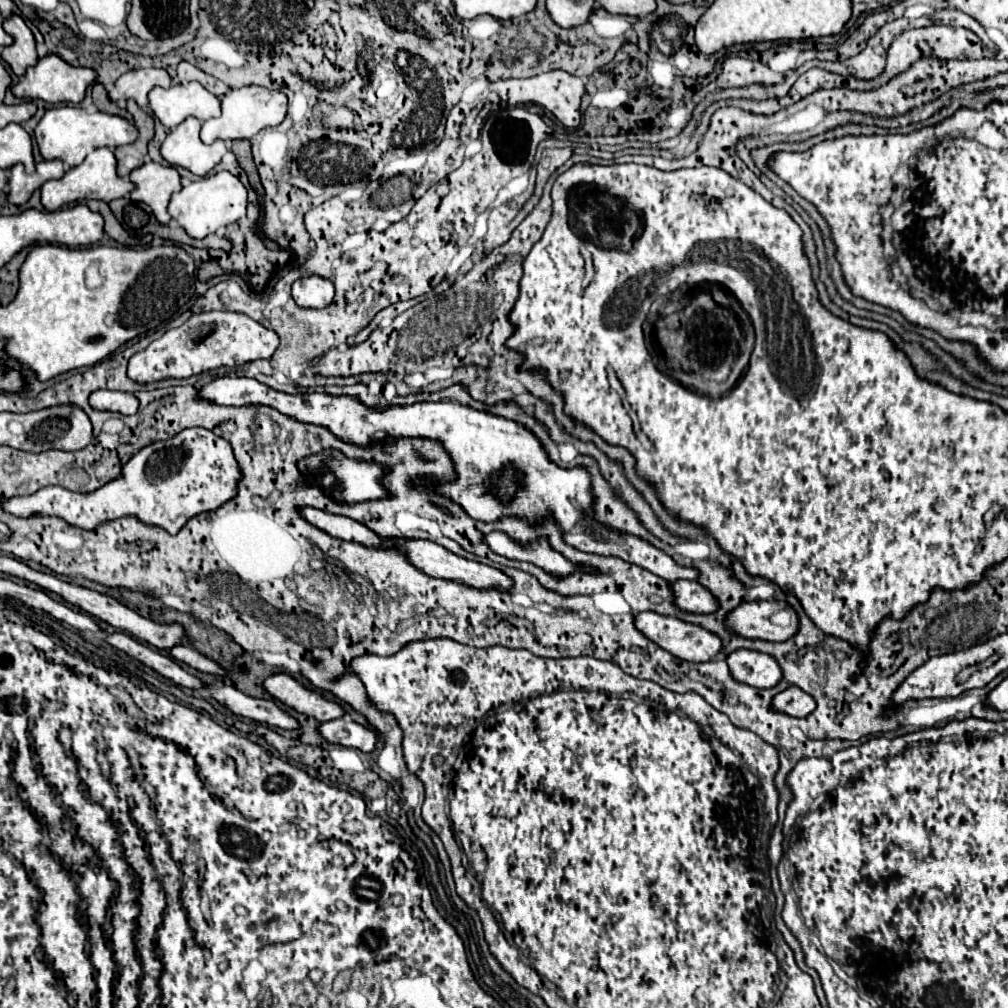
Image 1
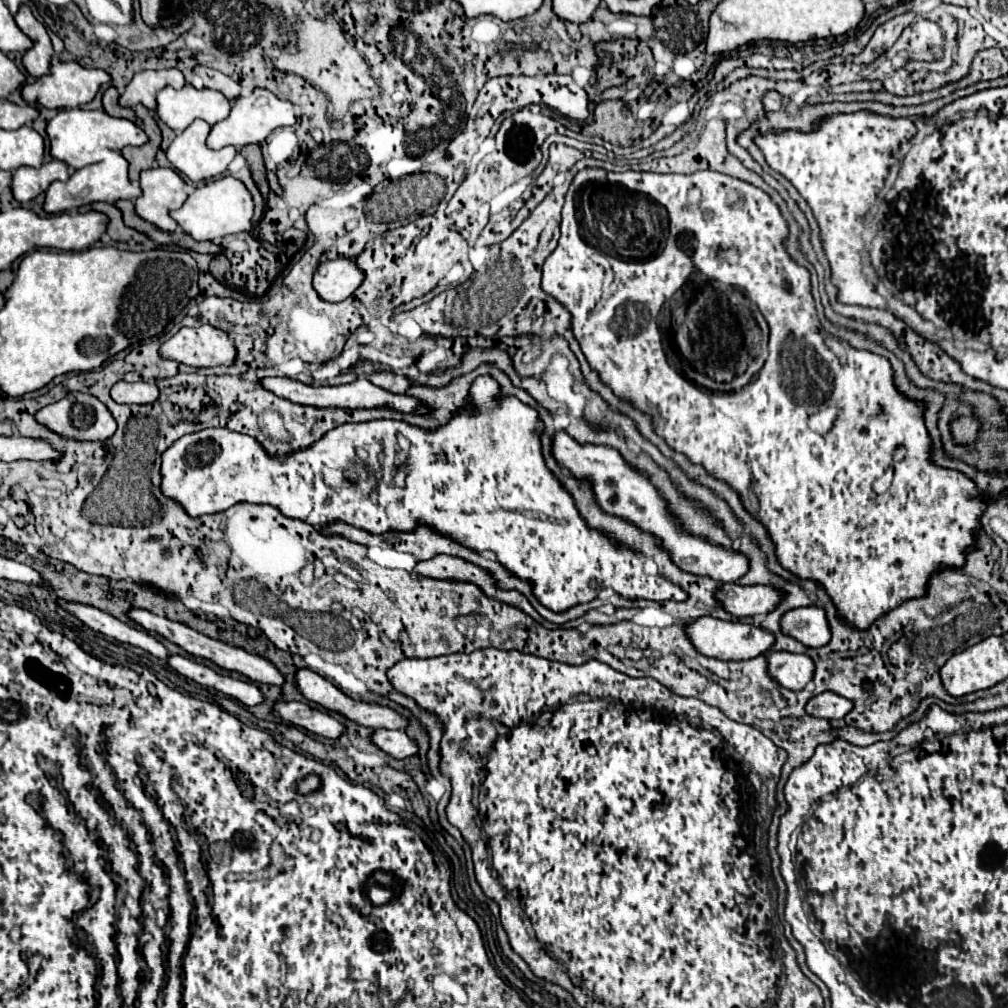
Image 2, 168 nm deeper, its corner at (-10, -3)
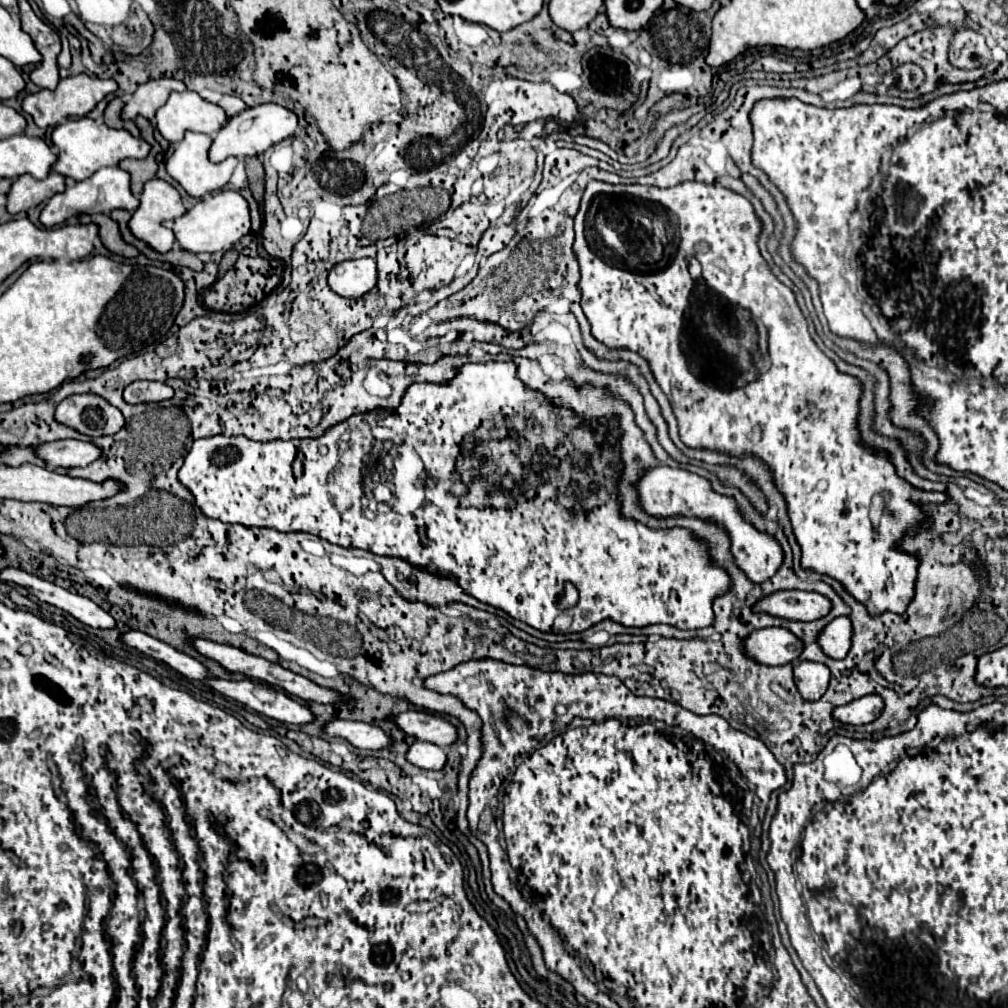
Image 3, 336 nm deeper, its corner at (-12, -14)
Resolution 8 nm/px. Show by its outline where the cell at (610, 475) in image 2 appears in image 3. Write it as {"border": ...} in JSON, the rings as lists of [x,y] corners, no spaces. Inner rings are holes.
{"border":[[[656,466],[652,470],[646,470],[646,474],[638,482],[638,494],[644,510],[652,516],[666,518],[666,516],[698,516],[698,518],[712,518],[730,532],[732,538],[732,554],[736,558],[736,564],[746,572],[746,576],[754,582],[764,582],[772,578],[778,568],[784,562],[784,552],[778,540],[768,534],[756,530],[740,512],[736,500],[732,496],[724,496],[712,490],[712,484],[708,478],[702,478],[694,472],[682,470],[682,468],[670,468],[670,466]]]}

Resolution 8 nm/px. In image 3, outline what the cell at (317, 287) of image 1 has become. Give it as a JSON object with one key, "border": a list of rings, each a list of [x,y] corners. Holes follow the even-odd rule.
{"border":[[[374,258],[344,260],[330,270],[330,288],[344,298],[360,298],[378,282],[378,268]]]}

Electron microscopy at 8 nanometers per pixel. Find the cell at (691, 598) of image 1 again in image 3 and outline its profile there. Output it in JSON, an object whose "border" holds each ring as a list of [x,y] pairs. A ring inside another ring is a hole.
{"border":[[[784,590],[772,594],[770,598],[762,598],[754,606],[754,612],[766,612],[770,616],[780,616],[788,620],[818,620],[824,618],[832,610],[832,602],[818,592],[802,592],[802,590]]]}

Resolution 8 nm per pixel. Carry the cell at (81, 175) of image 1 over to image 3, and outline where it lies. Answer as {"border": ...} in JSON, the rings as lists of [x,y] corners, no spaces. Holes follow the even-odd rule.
{"border":[[[110,166],[110,168],[100,168],[90,178],[76,182],[72,188],[66,188],[60,194],[54,194],[48,200],[48,204],[44,206],[44,210],[40,214],[40,222],[46,228],[52,228],[56,224],[66,222],[70,216],[76,216],[76,214],[96,214],[96,212],[110,214],[116,208],[124,208],[128,212],[134,212],[138,208],[138,204],[140,202],[130,192],[130,174],[126,174],[118,166]]]}

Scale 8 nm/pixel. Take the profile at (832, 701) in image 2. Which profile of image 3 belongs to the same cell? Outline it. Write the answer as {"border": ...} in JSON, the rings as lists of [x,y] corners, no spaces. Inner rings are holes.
{"border":[[[872,694],[872,696],[864,696],[850,704],[836,708],[834,718],[844,724],[854,724],[854,726],[868,724],[868,722],[874,722],[882,714],[882,708],[884,708],[884,700],[876,694]]]}

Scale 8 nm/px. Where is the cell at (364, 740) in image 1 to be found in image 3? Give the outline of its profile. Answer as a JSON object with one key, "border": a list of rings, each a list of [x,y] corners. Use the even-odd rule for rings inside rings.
{"border":[[[414,742],[408,748],[406,758],[424,770],[442,770],[446,766],[446,750],[432,742]]]}

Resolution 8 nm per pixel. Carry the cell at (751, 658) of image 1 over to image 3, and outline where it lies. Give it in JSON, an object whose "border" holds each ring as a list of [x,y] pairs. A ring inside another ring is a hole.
{"border":[[[798,662],[794,680],[804,700],[820,700],[830,682],[830,668],[820,662]]]}

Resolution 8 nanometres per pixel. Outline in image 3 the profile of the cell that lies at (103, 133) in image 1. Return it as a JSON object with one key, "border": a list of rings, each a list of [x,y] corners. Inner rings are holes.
{"border":[[[92,118],[68,120],[56,126],[52,132],[52,142],[58,148],[58,162],[52,166],[52,170],[74,180],[86,180],[96,170],[118,166],[118,162],[126,158],[146,158],[150,152],[150,146],[144,140],[134,138],[126,130],[112,130]]]}

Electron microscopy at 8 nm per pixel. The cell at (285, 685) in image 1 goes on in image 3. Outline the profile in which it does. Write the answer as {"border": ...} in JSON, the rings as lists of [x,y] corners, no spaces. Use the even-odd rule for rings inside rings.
{"border":[[[408,710],[394,720],[408,736],[414,736],[416,740],[434,742],[442,748],[448,748],[458,740],[456,726],[438,714],[430,714],[424,710]]]}

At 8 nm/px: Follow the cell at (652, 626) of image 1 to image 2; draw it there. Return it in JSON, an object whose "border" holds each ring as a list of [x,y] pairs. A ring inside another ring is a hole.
{"border":[[[714,617],[692,619],[686,625],[686,635],[692,641],[696,651],[700,651],[706,657],[720,659],[720,661],[752,659],[752,657],[766,653],[774,643],[774,637],[768,631],[764,631],[756,625],[744,625],[744,623],[738,623],[738,621],[720,621],[720,619],[714,619]]]}

